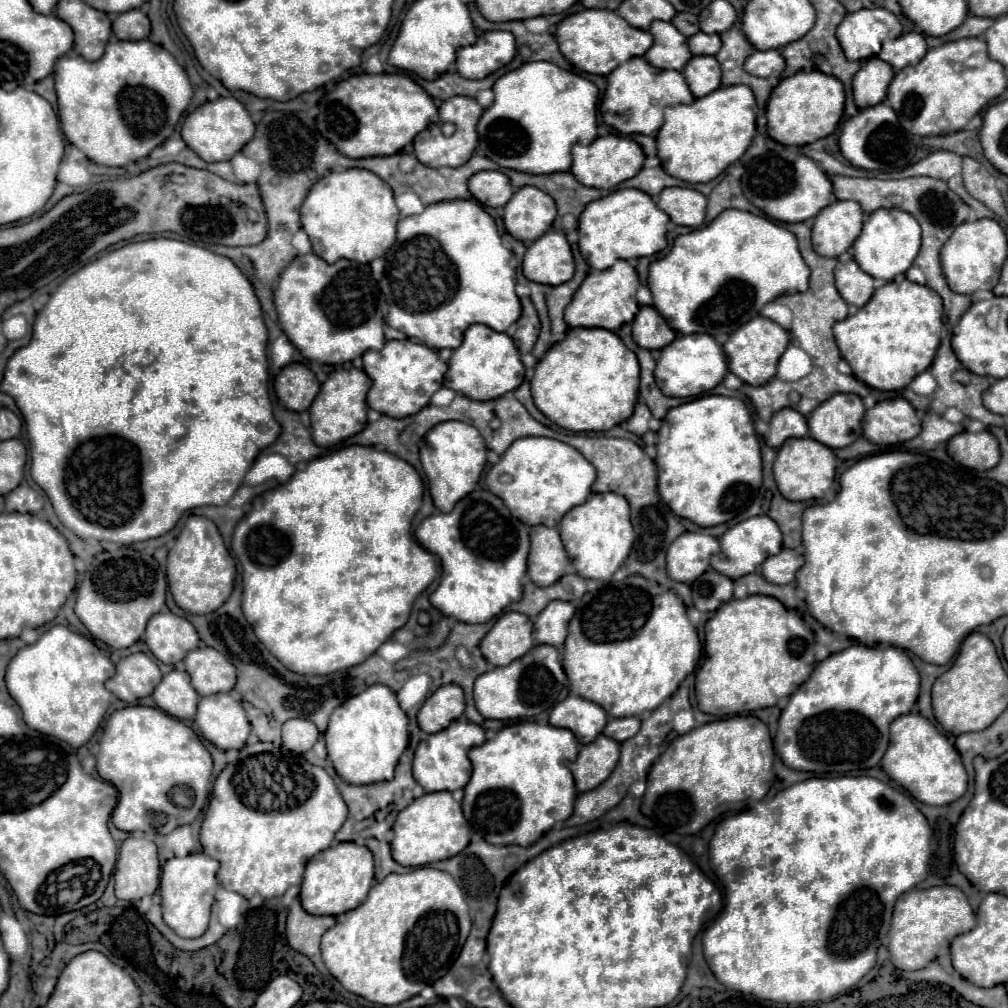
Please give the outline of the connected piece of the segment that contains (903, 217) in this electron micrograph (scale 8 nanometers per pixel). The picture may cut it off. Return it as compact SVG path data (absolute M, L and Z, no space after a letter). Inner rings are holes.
M878 209L868 215L860 237L852 245L856 263L872 277L892 281L896 275L906 273L920 251L920 225L918 221L900 209Z

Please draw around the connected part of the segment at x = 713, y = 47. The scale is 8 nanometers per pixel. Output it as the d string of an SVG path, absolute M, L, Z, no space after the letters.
M698 31L696 35L688 37L688 47L692 55L716 55L722 47L722 41L718 35L708 35Z

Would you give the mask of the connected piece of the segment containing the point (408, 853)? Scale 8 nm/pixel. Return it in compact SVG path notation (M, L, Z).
M450 791L424 793L414 799L406 809L402 809L394 823L392 839L392 857L406 867L422 867L434 861L450 859L458 855L470 841L470 829L462 815L460 803L454 801Z

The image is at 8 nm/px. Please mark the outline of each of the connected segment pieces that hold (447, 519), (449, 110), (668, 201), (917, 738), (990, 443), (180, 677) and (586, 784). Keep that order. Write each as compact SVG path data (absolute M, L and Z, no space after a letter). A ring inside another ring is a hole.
M476 489L456 503L450 513L426 517L416 539L442 561L442 581L430 603L458 621L482 623L522 597L522 577L530 549L530 527L510 515L506 505L488 489Z
M450 97L450 99L446 99L440 105L440 121L430 125L422 133L418 133L414 139L414 153L416 153L418 161L422 165L428 165L428 167L460 167L460 165L464 165L476 149L476 143L478 143L476 123L478 123L482 113L484 113L484 109L472 97ZM446 123L454 125L452 135L444 135L442 125L446 125Z
M668 187L660 193L658 207L676 225L700 227L706 215L706 197L690 187Z
M900 715L890 725L890 747L882 757L882 769L900 787L928 805L948 805L960 799L968 785L968 775L954 745L922 715Z
M962 431L948 441L948 455L974 471L992 469L1000 461L998 441L990 431L970 433Z
M170 671L156 685L152 699L156 705L176 719L192 719L196 715L196 705L200 695L192 689L186 671Z
M596 737L592 745L582 745L576 761L572 763L572 773L576 779L578 793L598 787L616 767L620 757L620 743L610 737Z

